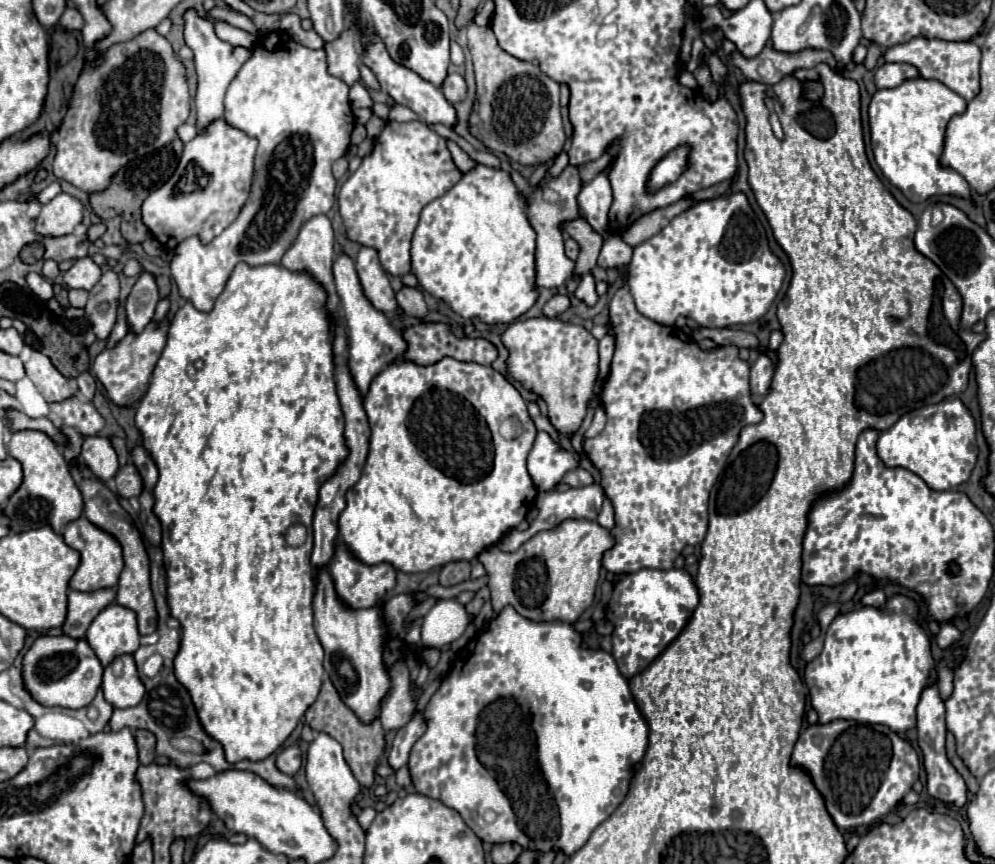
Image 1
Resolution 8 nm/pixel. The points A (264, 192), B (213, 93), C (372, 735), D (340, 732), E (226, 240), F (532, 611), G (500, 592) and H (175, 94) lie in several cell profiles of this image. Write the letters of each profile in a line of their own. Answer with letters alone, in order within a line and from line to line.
A E
B
C D
F G
H

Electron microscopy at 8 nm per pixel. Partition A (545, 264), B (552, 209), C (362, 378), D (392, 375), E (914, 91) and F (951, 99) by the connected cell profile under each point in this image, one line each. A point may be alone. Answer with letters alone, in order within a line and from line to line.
A B
C
D
E F

